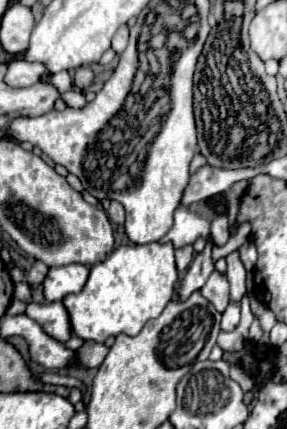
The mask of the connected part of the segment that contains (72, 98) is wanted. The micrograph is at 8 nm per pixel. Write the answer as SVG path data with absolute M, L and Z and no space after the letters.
M66 91L64 95L62 95L62 101L66 101L66 105L68 107L72 107L72 109L80 109L80 107L84 107L86 105L86 99L84 99L84 95L78 91Z

